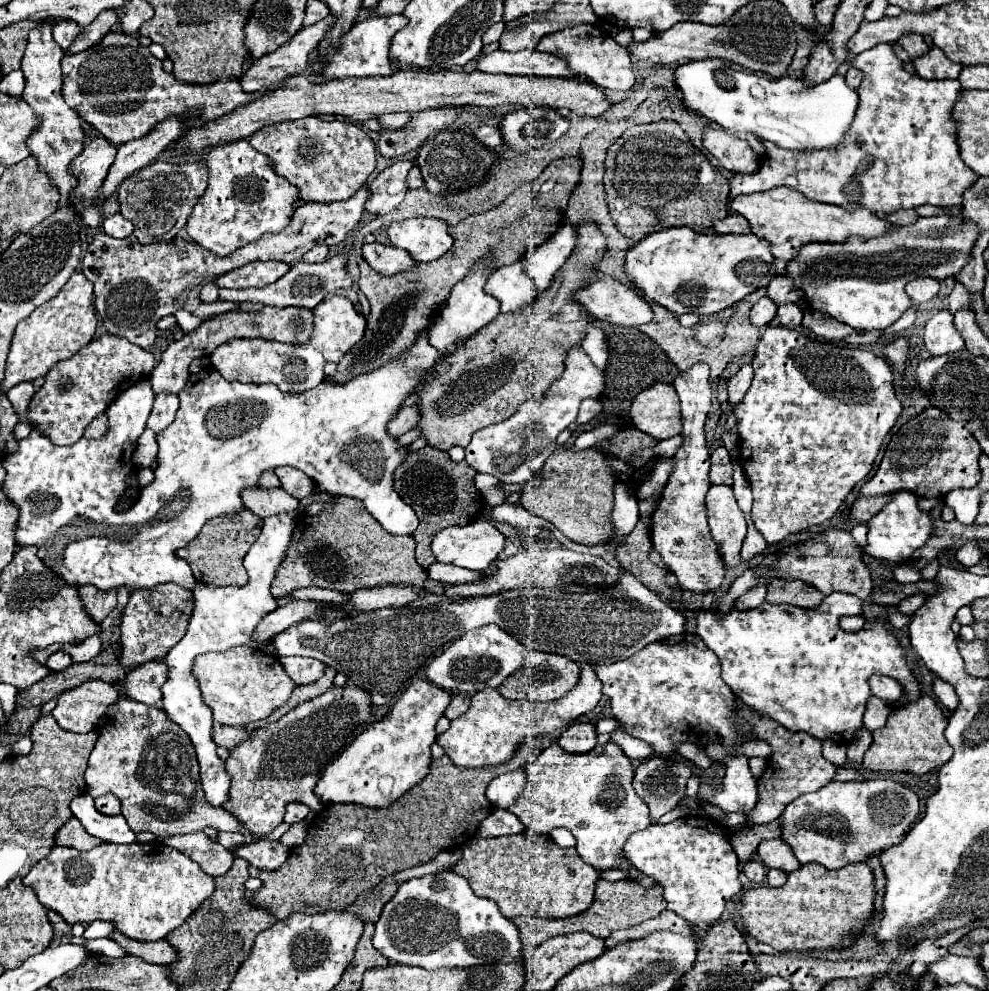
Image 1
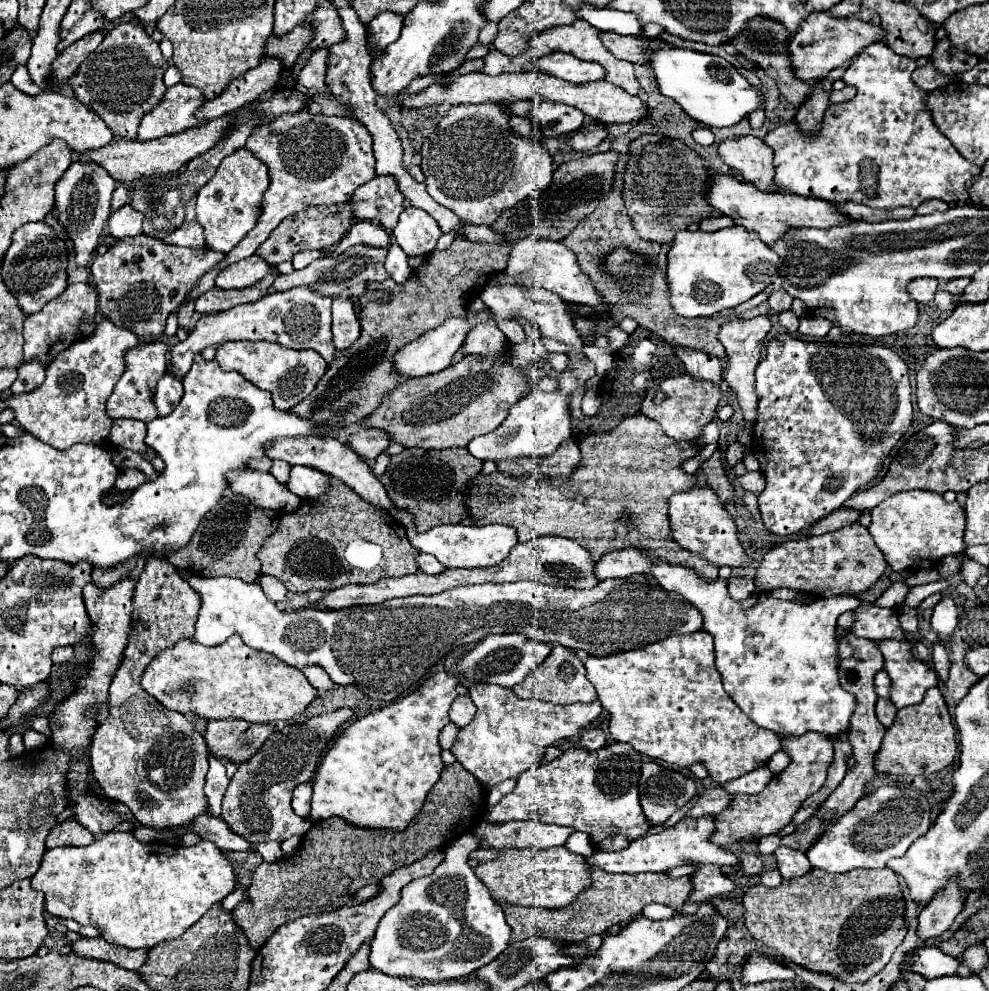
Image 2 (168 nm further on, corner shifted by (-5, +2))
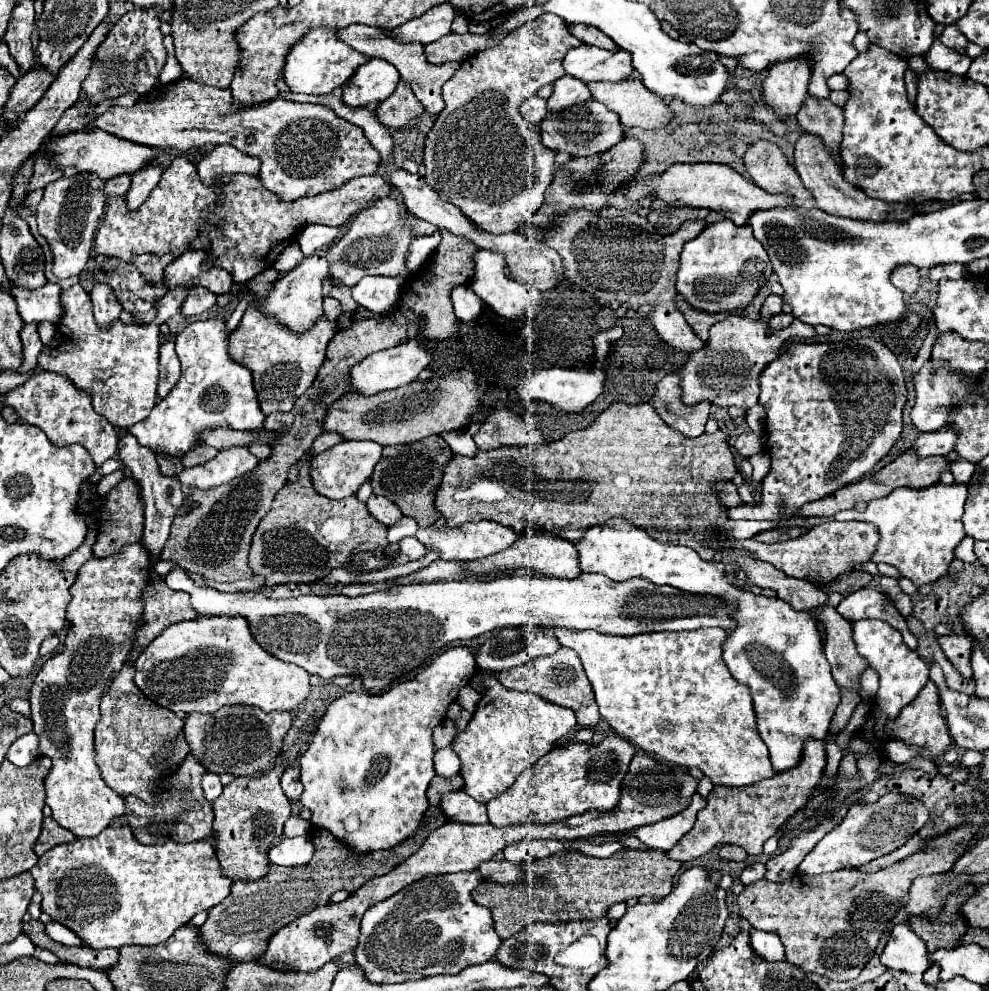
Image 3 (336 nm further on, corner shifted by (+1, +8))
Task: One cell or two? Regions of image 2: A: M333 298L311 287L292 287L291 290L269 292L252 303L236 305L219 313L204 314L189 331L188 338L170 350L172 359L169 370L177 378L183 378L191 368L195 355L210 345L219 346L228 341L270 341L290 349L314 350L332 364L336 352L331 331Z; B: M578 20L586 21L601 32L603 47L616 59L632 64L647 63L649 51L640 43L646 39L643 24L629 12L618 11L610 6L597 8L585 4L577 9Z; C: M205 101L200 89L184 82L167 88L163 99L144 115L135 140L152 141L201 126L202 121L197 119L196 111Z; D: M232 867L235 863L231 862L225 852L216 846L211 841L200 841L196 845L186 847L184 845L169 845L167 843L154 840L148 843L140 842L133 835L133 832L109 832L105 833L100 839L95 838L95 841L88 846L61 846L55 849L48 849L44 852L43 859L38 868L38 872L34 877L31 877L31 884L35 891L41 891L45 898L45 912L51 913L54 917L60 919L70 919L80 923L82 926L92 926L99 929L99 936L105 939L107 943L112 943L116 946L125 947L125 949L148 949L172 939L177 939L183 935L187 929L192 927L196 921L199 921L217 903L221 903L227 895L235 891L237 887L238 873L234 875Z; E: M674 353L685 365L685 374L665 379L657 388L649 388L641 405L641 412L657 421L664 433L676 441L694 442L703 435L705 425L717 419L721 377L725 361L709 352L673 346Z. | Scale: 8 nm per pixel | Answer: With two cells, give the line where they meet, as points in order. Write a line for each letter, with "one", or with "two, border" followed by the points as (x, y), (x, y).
A: one
B: two, border (601, 32), (612, 31), (638, 36), (643, 39)
C: one
D: one
E: two, border (685, 374), (690, 374), (693, 377), (705, 379), (718, 385)

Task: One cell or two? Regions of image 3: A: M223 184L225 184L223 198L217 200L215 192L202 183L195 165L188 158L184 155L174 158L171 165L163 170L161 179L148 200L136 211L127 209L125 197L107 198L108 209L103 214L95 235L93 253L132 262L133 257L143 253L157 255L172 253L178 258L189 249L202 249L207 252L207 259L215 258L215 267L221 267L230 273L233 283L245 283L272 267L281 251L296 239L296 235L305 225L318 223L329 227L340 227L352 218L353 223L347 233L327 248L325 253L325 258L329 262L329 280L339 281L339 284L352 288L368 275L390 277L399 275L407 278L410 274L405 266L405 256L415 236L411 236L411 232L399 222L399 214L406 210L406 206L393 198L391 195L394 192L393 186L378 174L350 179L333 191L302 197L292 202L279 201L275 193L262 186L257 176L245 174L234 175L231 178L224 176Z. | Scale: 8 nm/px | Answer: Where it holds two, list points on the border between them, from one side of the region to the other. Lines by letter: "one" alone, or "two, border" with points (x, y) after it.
A: two, border (391, 195), (376, 200), (370, 206), (360, 210), (352, 218)

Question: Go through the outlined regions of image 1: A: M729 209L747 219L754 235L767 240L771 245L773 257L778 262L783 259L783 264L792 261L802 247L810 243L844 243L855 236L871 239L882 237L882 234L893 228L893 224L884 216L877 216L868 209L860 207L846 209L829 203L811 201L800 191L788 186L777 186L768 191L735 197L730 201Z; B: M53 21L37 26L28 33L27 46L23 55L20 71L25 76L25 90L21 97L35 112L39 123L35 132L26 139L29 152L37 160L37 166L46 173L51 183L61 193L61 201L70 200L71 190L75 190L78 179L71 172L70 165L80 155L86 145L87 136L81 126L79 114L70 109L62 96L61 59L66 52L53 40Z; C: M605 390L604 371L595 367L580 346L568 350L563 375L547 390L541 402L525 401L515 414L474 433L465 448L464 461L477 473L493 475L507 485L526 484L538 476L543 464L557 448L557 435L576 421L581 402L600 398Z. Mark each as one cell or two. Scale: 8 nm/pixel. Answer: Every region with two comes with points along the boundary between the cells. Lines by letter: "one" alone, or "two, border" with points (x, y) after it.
A: one
B: one
C: one

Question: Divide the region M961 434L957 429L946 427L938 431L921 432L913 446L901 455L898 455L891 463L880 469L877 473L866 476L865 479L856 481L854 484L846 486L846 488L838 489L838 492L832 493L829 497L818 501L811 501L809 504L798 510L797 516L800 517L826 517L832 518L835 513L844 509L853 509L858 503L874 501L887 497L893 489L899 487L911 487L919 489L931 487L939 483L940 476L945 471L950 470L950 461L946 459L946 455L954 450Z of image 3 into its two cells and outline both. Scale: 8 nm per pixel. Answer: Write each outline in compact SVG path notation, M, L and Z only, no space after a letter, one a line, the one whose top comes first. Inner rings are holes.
M946 427L938 431L921 432L913 443L918 457L946 456L954 450L961 434L957 429Z
M911 447L898 455L891 463L880 469L877 473L866 476L865 479L856 481L854 484L846 486L846 488L838 489L838 492L832 493L829 497L818 501L811 501L809 504L801 507L798 510L797 516L800 517L826 517L832 518L835 513L844 509L853 509L858 503L874 501L874 499L881 499L887 497L893 489L899 487L911 487L919 489L924 487L931 487L939 483L940 476L945 471L950 470L950 461L946 456L927 456L918 457L915 448Z

